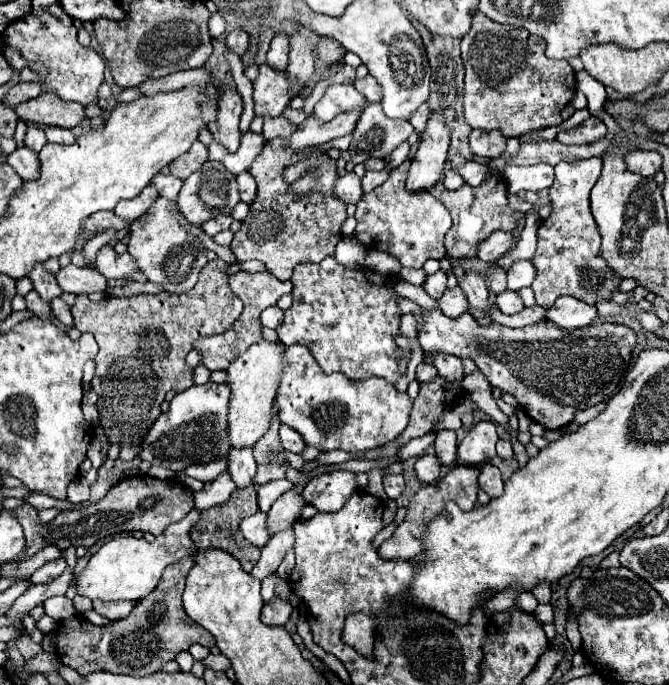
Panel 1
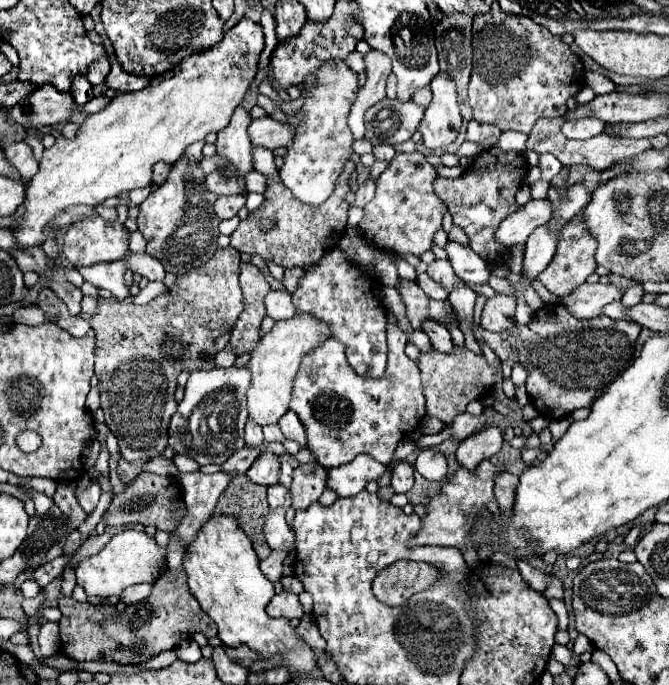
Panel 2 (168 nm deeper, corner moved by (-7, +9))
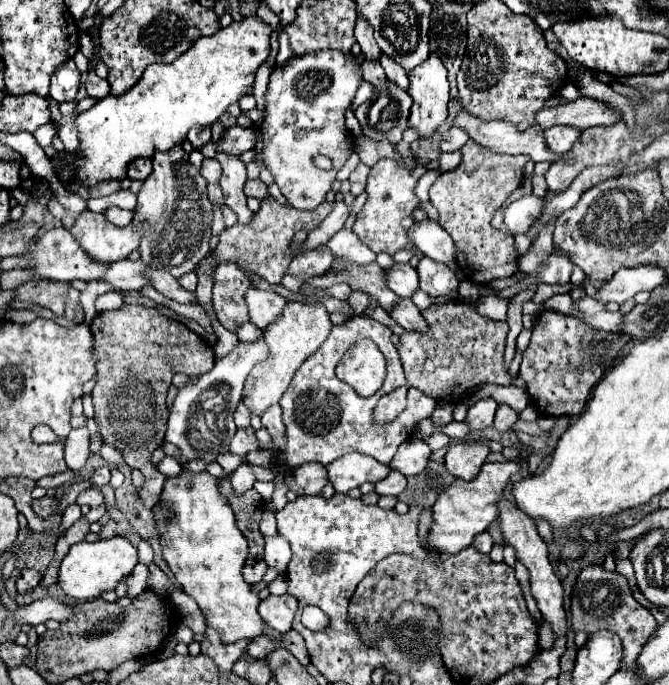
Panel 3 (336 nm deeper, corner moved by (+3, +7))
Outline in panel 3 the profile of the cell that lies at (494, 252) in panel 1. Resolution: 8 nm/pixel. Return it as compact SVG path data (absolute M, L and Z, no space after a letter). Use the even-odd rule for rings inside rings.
M530 193L508 205L504 213L504 223L514 235L518 235L518 233L526 233L530 225L538 221L540 215L542 215L542 197Z

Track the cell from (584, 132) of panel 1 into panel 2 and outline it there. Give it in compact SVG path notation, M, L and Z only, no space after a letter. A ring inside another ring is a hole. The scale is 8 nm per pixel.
M586 117L586 119L570 119L564 123L562 127L562 133L568 137L568 139L590 139L594 135L600 135L604 131L604 123L600 123L600 119L592 119L592 117Z

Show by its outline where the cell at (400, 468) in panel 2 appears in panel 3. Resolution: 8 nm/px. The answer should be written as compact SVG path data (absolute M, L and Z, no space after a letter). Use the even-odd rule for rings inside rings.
M390 471L390 475L382 481L376 483L376 493L378 495L394 495L398 497L406 489L406 477L400 471Z

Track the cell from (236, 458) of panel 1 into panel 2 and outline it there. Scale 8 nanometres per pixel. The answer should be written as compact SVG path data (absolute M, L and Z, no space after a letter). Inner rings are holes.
M248 419L246 423L246 437L244 437L248 447L262 447L264 443L264 435L262 435L262 427L256 425L252 419Z

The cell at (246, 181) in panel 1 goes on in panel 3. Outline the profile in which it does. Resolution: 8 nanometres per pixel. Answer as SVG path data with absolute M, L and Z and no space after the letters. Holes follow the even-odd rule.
M254 179L254 181L246 181L244 193L246 193L248 197L264 199L264 197L268 197L268 187L266 187L266 185L264 185L260 179Z

